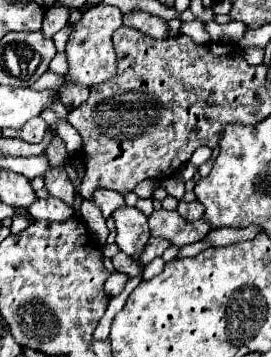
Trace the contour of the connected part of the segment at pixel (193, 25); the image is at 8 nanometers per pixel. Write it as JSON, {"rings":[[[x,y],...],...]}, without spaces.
{"rings":[[[183,22],[180,27],[180,33],[189,36],[198,45],[211,42],[211,38],[202,22]]]}

